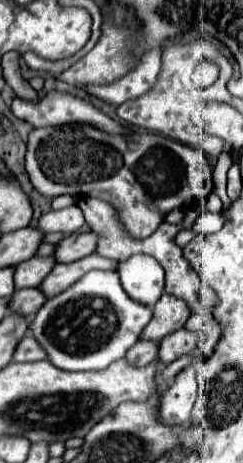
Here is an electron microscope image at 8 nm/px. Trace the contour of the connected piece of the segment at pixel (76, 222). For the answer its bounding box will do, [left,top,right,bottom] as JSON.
[34,205,84,235]

